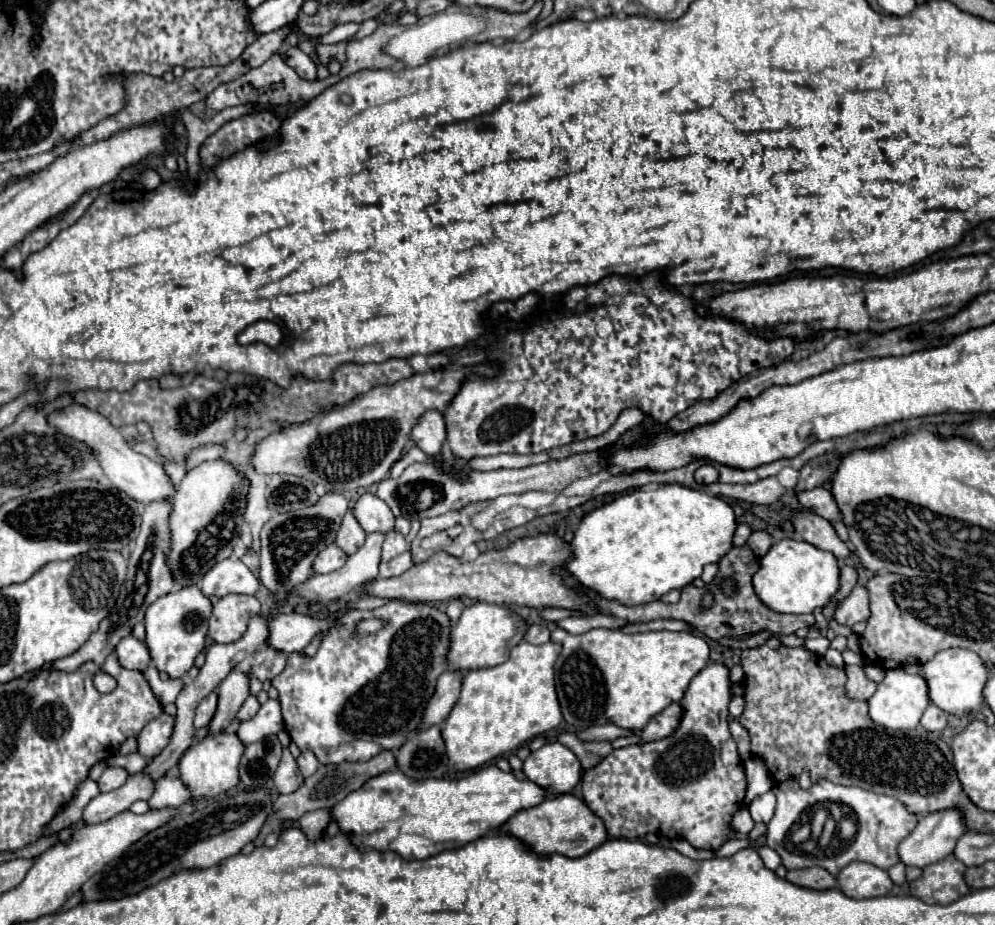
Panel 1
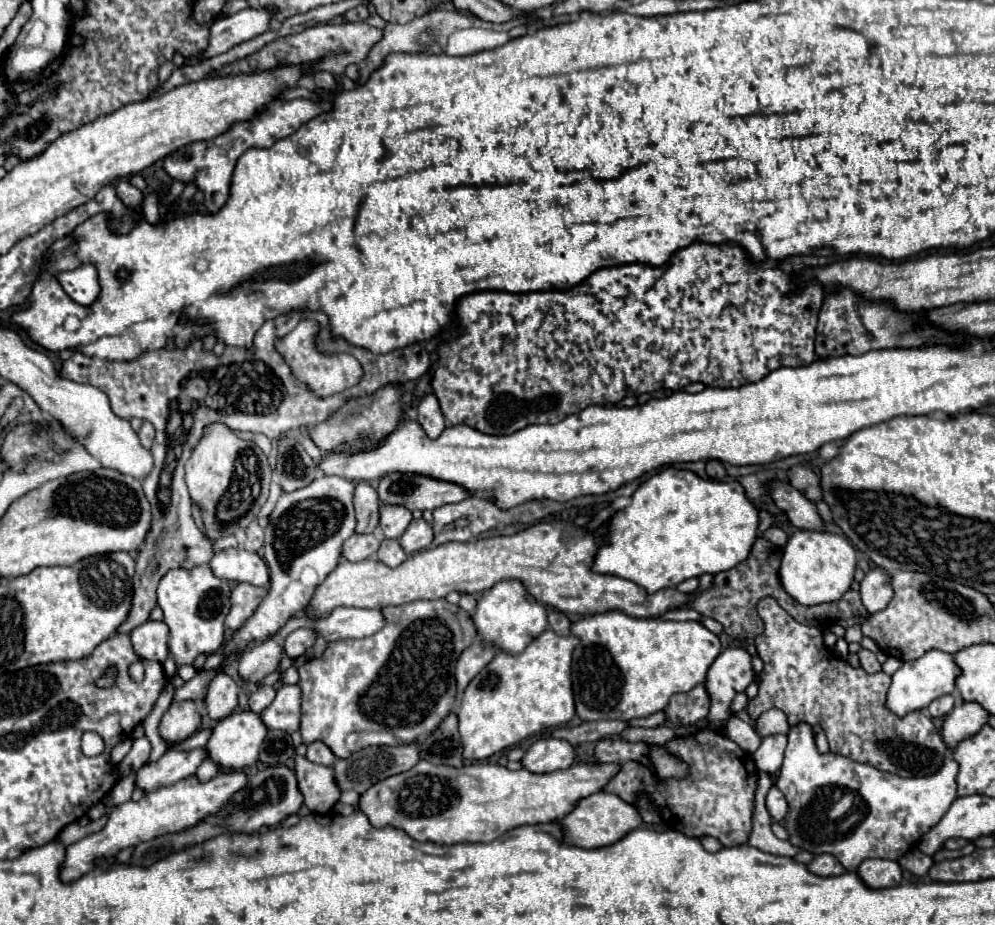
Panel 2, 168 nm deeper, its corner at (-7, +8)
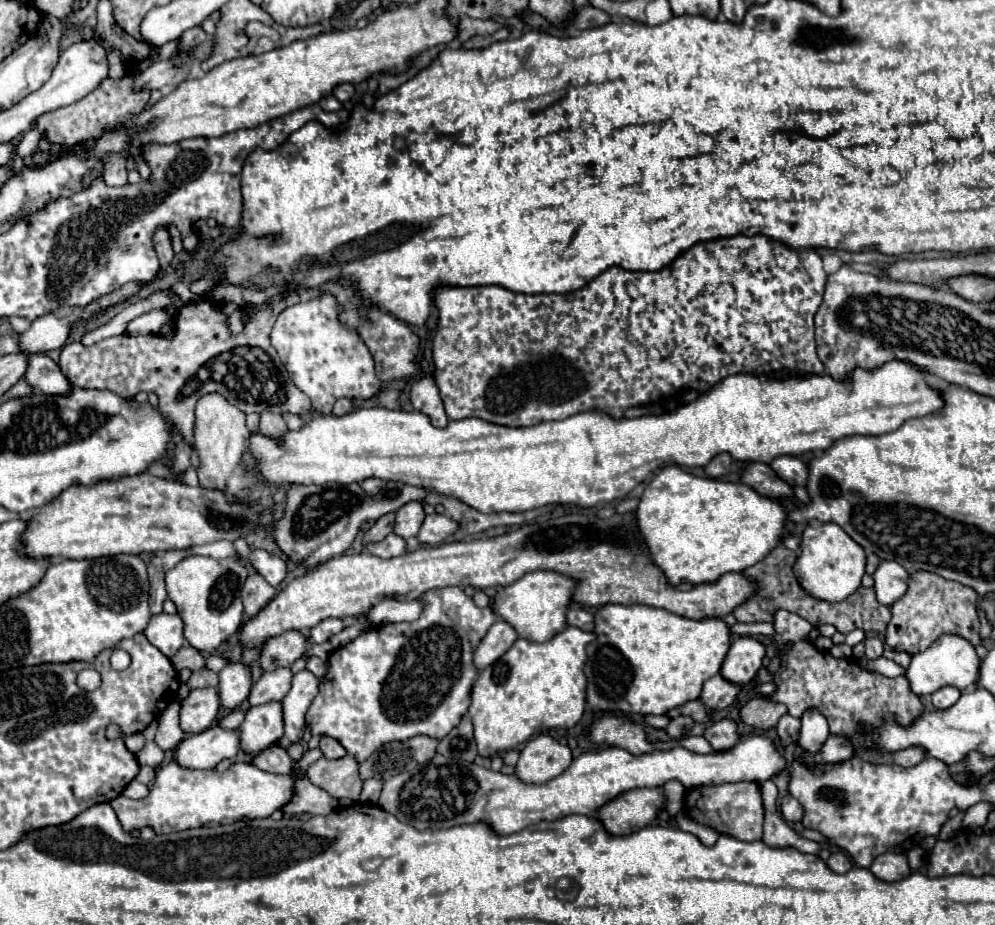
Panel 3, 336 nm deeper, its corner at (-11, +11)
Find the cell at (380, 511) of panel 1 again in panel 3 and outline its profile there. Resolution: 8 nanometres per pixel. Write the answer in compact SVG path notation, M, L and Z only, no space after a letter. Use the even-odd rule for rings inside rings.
M411 501L407 505L403 505L399 511L397 511L397 517L395 517L395 529L393 533L403 537L403 539L409 539L409 537L415 537L421 523L423 523L423 505L417 503L417 501Z

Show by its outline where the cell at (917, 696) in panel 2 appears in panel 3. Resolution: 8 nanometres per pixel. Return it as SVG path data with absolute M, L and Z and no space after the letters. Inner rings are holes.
M941 635L929 649L911 657L911 665L905 671L905 677L909 681L911 693L925 697L945 685L957 689L965 689L967 685L973 685L977 681L977 669L979 669L979 657L969 641L965 641L959 635Z

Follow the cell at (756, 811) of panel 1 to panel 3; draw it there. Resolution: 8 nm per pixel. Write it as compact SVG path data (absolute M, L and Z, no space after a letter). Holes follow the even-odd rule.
M785 795L785 797L781 799L781 813L783 813L785 821L797 823L797 821L801 821L801 817L803 817L803 807L799 805L799 801L797 801L795 797Z

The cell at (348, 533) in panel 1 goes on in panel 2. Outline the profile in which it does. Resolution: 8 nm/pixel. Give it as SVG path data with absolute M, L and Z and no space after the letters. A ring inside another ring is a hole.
M359 482L355 486L355 514L357 514L357 534L371 534L377 524L379 524L379 498L377 498L377 490L367 484L367 482Z

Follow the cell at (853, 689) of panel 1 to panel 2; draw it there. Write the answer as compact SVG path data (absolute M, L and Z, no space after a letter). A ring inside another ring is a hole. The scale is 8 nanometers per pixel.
M859 650L859 660L861 660L861 668L869 674L875 674L881 670L881 664L877 662L875 654L869 652L869 650Z

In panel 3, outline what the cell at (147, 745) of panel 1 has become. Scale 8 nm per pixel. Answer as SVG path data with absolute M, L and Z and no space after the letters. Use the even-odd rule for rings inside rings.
M213 687L193 689L189 697L181 701L179 725L187 735L201 733L213 725L217 711L219 711L217 689Z

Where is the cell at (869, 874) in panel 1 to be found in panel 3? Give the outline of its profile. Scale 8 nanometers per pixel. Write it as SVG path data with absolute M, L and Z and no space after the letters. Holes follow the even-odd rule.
M883 853L869 867L881 881L899 881L911 873L905 853Z

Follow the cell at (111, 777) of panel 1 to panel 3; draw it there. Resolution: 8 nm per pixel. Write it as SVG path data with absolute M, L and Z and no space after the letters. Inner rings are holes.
M175 701L161 715L161 723L155 733L155 743L163 751L169 751L169 749L175 749L183 737L185 733L179 727L179 703Z

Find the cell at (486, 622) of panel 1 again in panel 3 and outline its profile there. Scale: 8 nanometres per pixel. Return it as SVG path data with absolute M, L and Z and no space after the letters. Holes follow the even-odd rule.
M553 571L525 573L519 581L497 589L497 595L493 601L493 611L503 621L507 621L517 631L519 637L533 641L533 643L541 643L541 641L551 639L553 635L557 635L559 631L563 631L567 627L565 611L571 601L573 587L575 587L573 579L553 573Z

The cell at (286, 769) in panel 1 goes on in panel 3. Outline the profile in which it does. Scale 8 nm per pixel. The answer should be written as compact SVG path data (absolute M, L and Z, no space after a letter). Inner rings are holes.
M349 755L335 761L321 757L309 767L307 775L313 785L325 789L335 799L339 797L347 797L351 801L359 799L363 781L359 779L359 773L357 773L357 761Z

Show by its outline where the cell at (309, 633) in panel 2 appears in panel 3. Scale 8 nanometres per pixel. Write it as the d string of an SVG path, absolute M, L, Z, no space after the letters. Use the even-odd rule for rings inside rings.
M327 619L327 621L321 621L319 625L311 627L307 633L307 639L311 645L313 643L325 643L331 635L339 633L343 627L345 627L345 623L341 619Z

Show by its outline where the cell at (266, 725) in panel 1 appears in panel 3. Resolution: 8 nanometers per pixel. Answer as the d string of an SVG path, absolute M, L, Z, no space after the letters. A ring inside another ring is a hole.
M299 671L293 675L293 683L289 693L283 697L283 725L285 725L285 735L281 737L279 745L289 747L291 743L299 741L305 731L305 711L309 709L313 697L319 691L319 679L315 685L315 675L309 671Z

